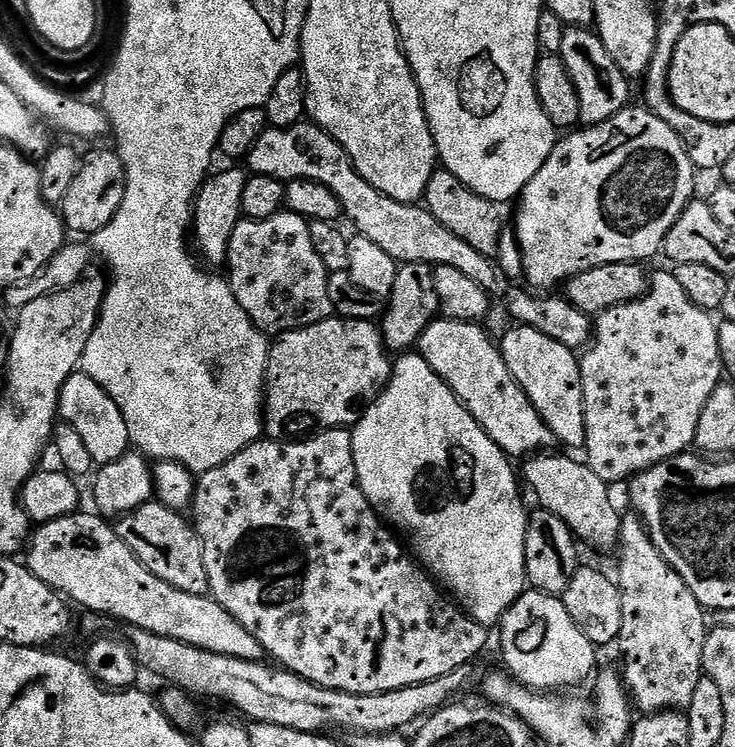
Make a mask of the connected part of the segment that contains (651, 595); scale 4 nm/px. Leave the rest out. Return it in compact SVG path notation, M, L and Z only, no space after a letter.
M628 510L620 518L620 576L618 583L622 594L622 630L618 641L618 649L624 655L624 672L622 679L629 697L641 713L666 712L669 710L687 709L690 698L694 698L704 667L702 666L702 646L708 637L709 621L704 621L706 610L694 598L690 586L682 582L682 578L662 558L658 546L648 533L648 527L635 511Z

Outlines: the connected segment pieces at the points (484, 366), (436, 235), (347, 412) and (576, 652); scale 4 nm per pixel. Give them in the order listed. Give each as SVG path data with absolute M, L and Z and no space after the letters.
M437 318L420 335L418 355L452 388L452 393L464 403L464 409L486 430L486 434L509 458L527 457L548 450L557 438L542 422L538 410L526 398L522 386L510 374L497 341L479 323Z
M301 122L289 128L268 127L262 134L262 138L258 138L258 142L254 142L254 150L248 152L246 168L249 173L257 176L278 178L285 182L309 180L326 186L338 198L340 211L346 220L348 216L349 222L356 224L355 231L361 236L370 238L370 242L378 242L378 246L382 246L382 250L386 250L386 254L390 254L390 258L394 258L401 265L431 264L435 266L441 264L442 266L454 266L454 270L459 270L462 274L466 274L466 278L478 282L478 286L482 286L482 290L486 290L489 297L492 298L506 295L508 288L510 288L510 281L504 277L502 270L489 256L478 254L478 250L474 250L474 246L470 246L470 242L466 242L462 238L458 238L458 234L446 230L446 226L442 226L442 222L438 222L438 218L434 218L434 214L430 214L427 207L403 204L378 190L374 190L374 186L370 186L370 182L366 182L366 178L362 178L362 174L358 174L358 170L352 164L352 159L348 157L346 150L342 150L340 143L330 133L314 123Z
M333 318L314 326L284 332L275 337L268 350L268 369L264 379L263 435L270 440L291 440L313 420L325 428L351 429L364 417L364 412L376 401L377 396L392 376L393 357L384 347L384 337L371 320L345 320Z
M525 590L516 599L514 606L510 606L510 610L506 610L506 614L500 619L498 631L500 631L500 652L504 655L503 667L510 673L512 679L525 688L572 690L583 676L593 675L592 667L596 664L597 645L592 644L590 638L586 638L586 634L578 630L578 626L574 626L574 618L570 618L561 597Z

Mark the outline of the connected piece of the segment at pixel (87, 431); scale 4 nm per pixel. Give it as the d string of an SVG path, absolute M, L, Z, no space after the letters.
M74 374L66 381L60 391L58 416L63 423L74 426L74 430L82 434L82 442L86 442L90 458L94 458L97 466L114 462L129 451L126 418L122 418L122 410L114 402L114 398L110 398L110 394L106 394L106 390L102 390L102 386L94 382L94 378Z

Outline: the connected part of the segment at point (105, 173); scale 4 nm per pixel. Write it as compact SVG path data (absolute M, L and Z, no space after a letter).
M100 148L81 159L78 174L70 185L66 198L62 198L58 206L65 229L69 233L77 232L85 238L95 236L98 230L112 221L114 214L118 214L122 198L126 198L126 170L122 166L122 158L119 152L108 148Z

